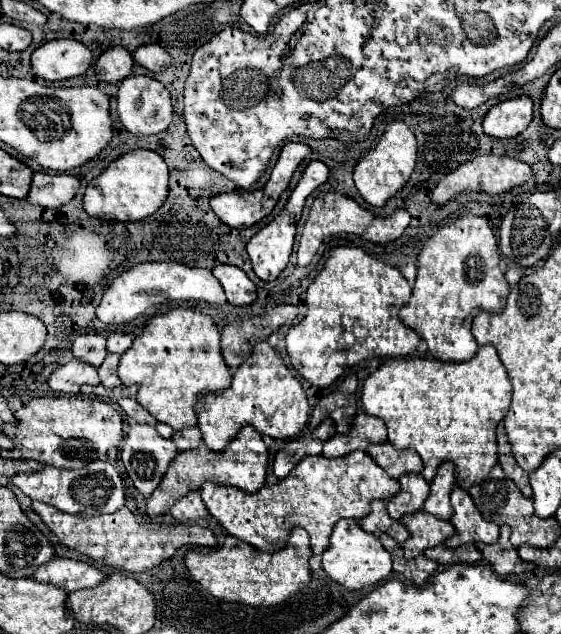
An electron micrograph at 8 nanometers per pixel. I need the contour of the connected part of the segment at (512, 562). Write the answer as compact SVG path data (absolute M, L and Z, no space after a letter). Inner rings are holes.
M508 525L500 527L500 539L494 545L480 545L480 551L486 559L486 563L490 563L492 571L500 577L508 577L508 575L522 575L530 571L530 565L524 563L516 549L510 543L510 529Z

